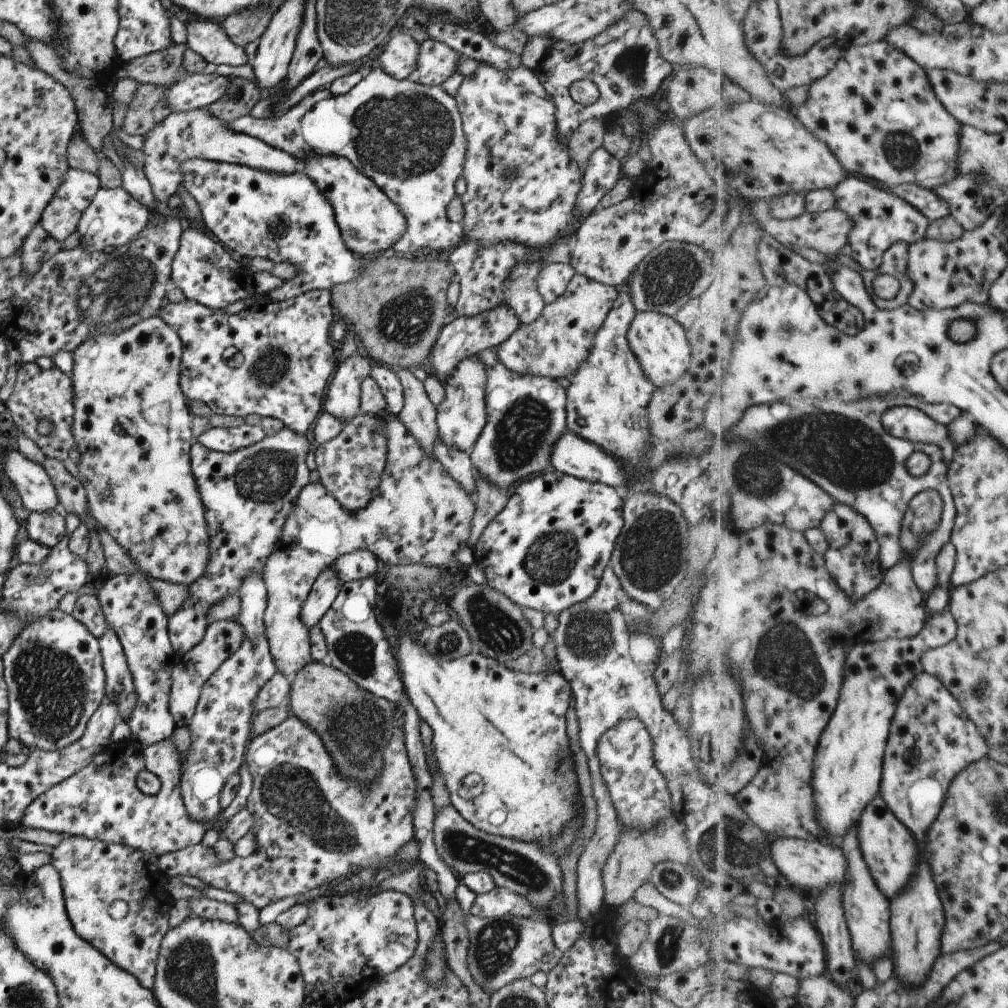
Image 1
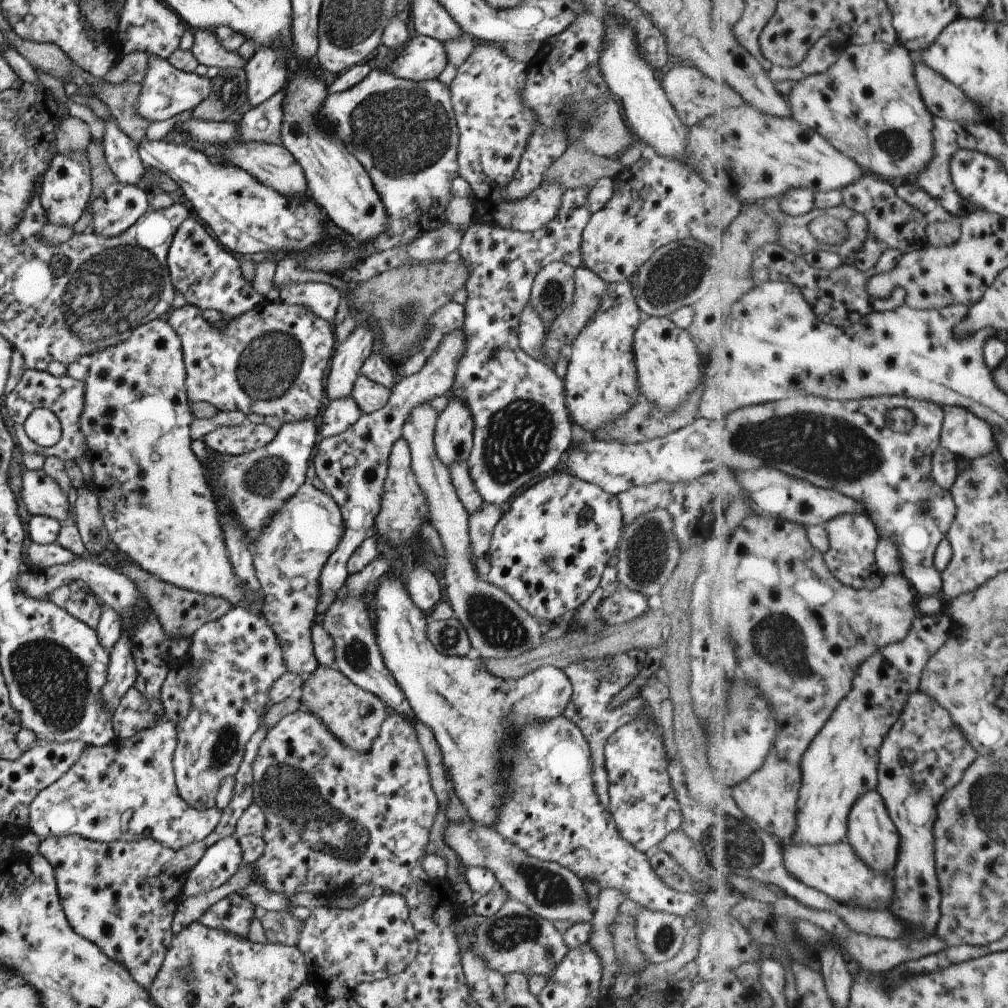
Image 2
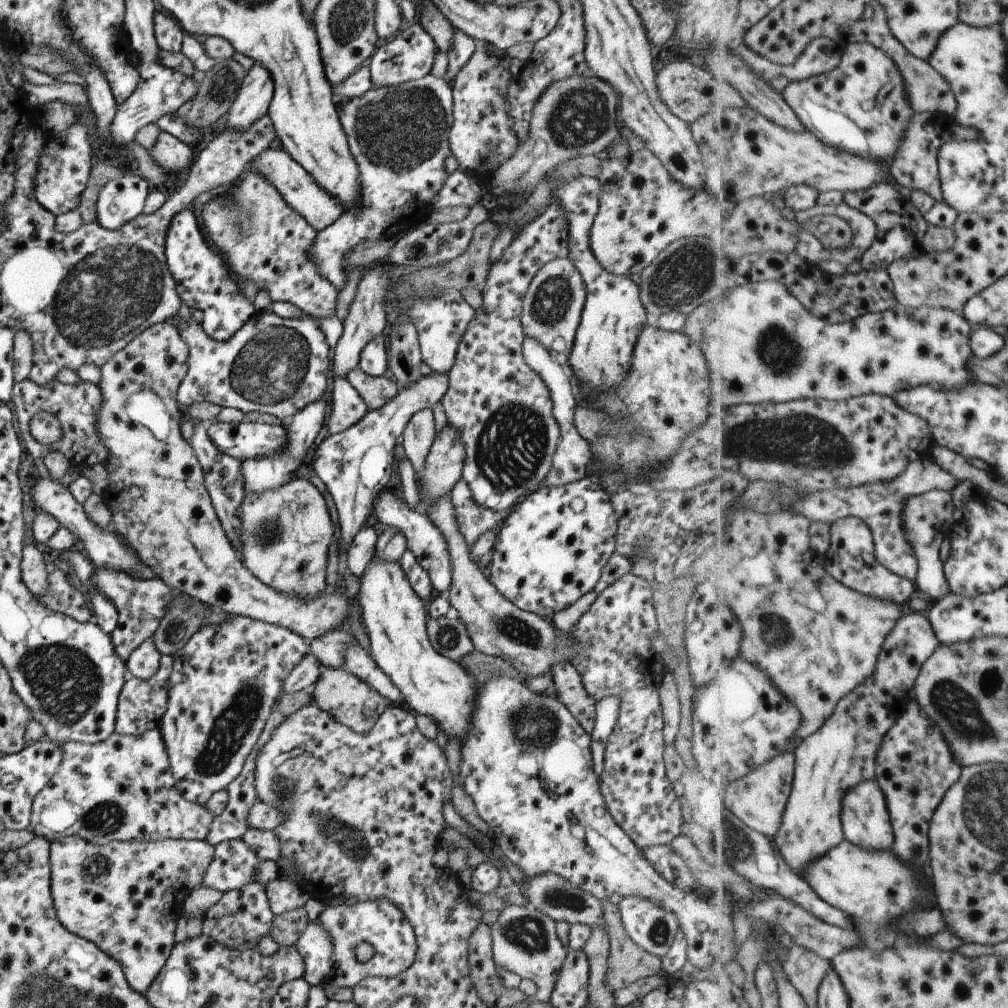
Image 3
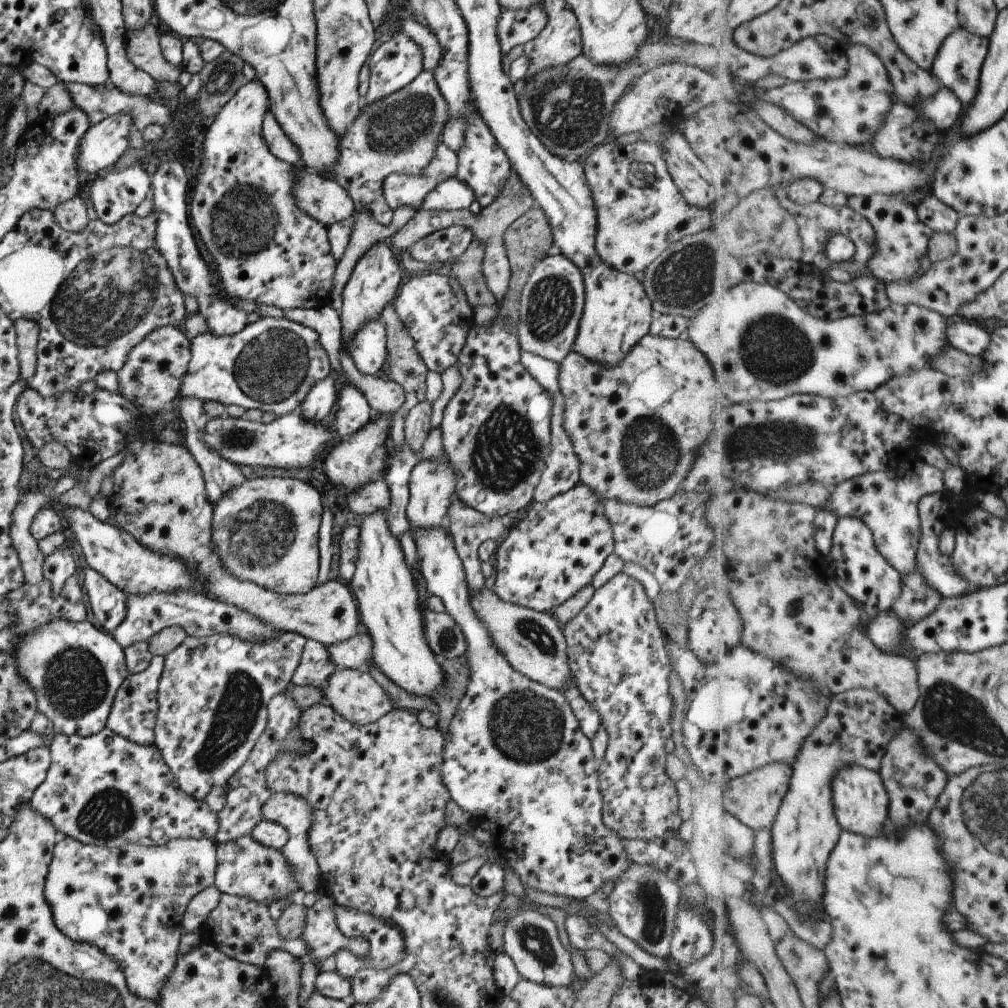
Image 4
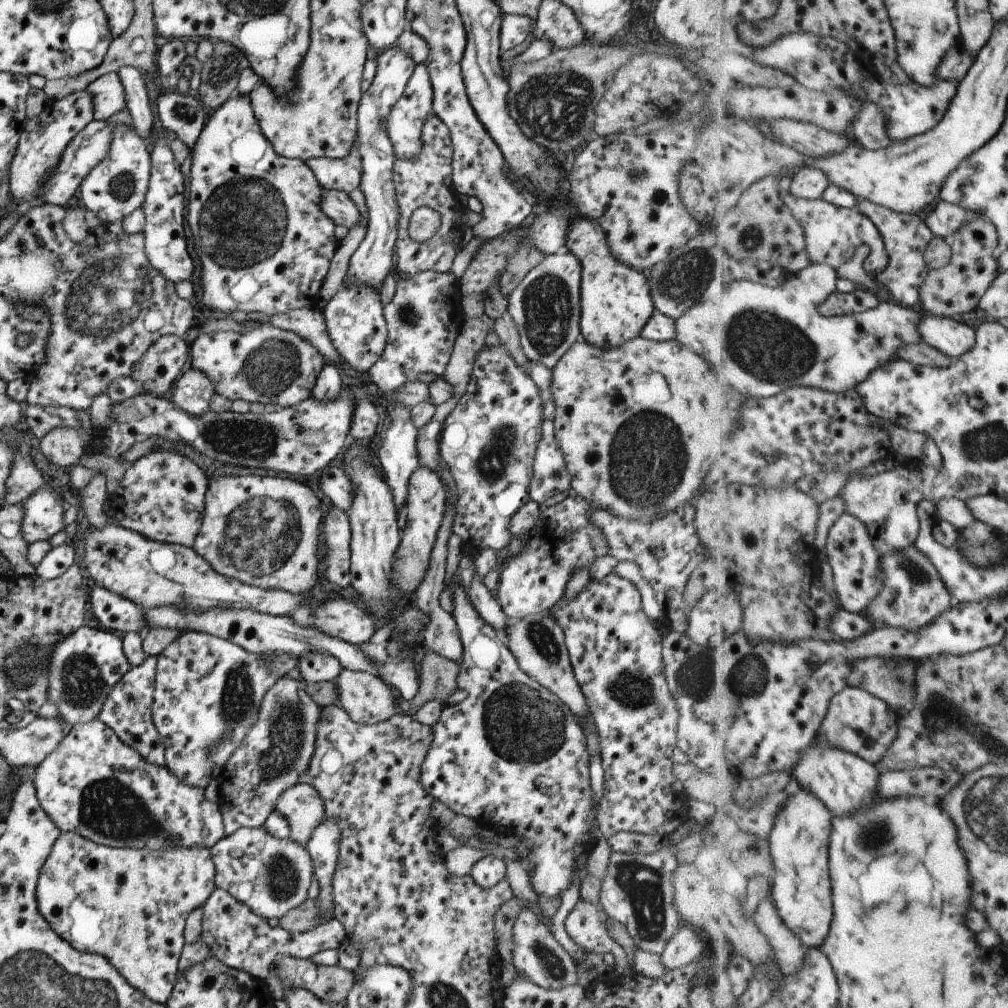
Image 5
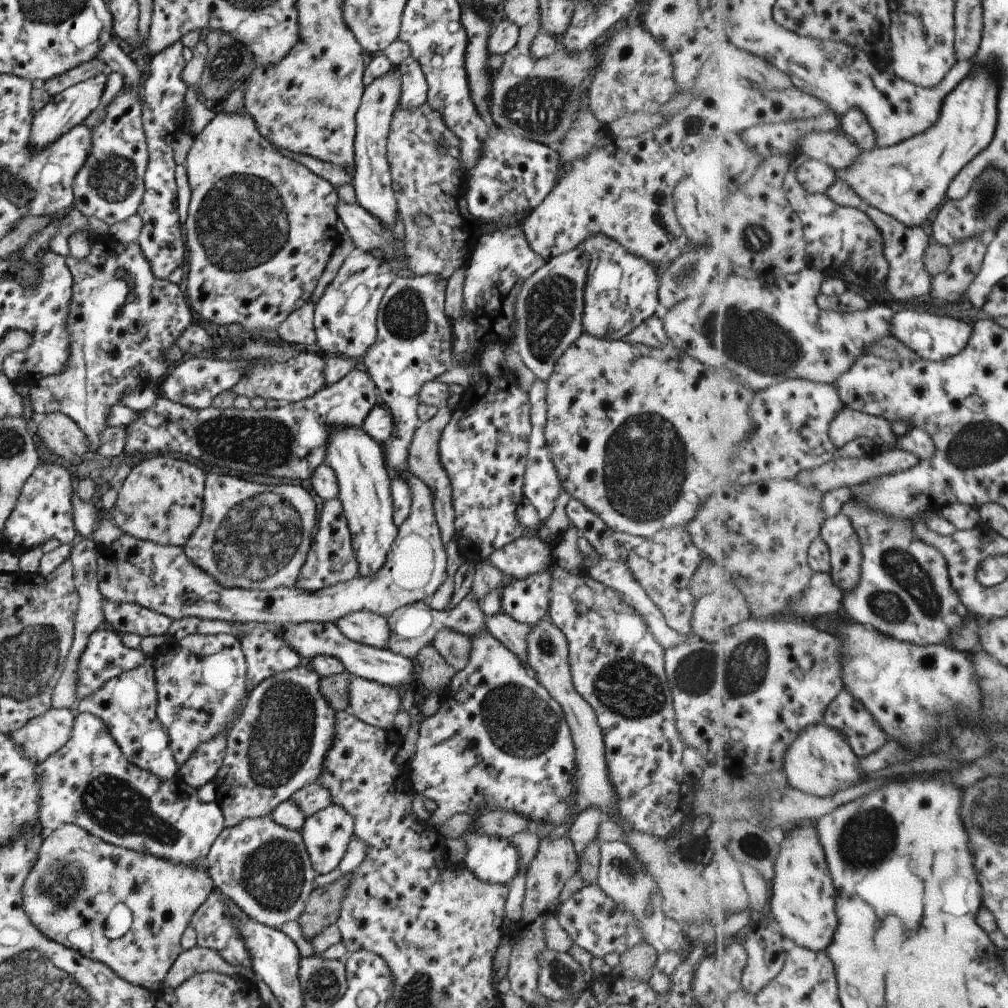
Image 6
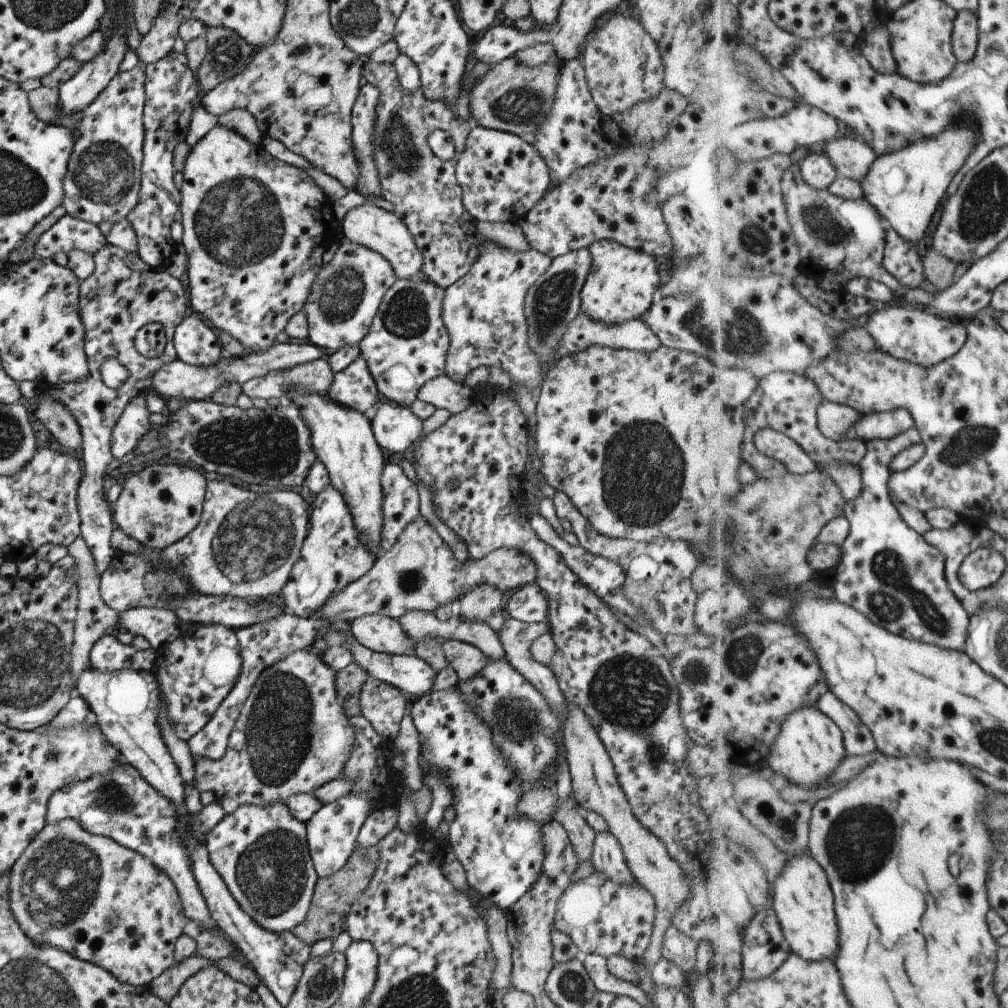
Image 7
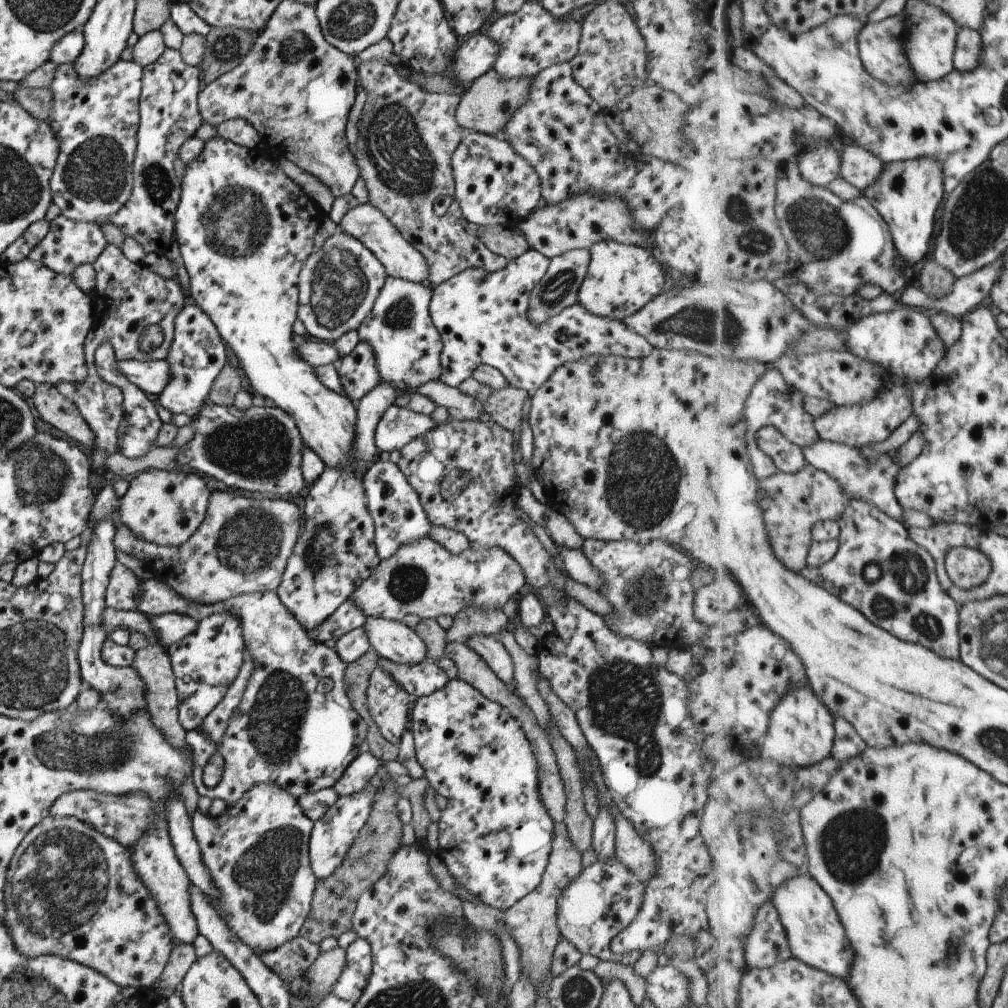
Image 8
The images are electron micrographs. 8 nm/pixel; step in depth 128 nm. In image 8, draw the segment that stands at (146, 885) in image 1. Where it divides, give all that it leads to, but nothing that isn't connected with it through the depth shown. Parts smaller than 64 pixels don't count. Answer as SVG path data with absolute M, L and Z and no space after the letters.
M50 814L43 817L43 820L40 820L33 826L17 845L9 861L4 883L4 905L6 909L1 921L8 928L11 940L21 954L31 958L39 955L55 954L96 970L113 982L113 984L123 988L152 988L154 982L158 980L163 972L172 949L172 936L168 924L164 921L154 898L150 895L147 887L143 886L138 874L134 871L132 852L127 847L121 846L116 840L103 836L83 820L80 821L73 817L52 817Z

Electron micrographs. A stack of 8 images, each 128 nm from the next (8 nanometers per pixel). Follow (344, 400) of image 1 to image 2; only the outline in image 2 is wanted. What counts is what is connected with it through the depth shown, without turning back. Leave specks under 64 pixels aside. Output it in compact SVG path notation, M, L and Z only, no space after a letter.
M355 326L346 340L335 343L324 391L329 402L350 396L354 380L360 374L363 361L376 350L373 330Z

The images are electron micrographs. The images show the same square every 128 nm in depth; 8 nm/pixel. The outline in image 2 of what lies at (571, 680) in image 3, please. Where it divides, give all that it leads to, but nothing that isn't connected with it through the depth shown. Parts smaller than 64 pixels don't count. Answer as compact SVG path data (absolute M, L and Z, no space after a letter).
M631 649L627 652L615 654L593 660L580 660L569 663L562 671L570 680L572 693L568 705L562 715L570 720L587 741L590 750L591 782L599 804L608 810L608 782L604 769L604 744L612 732L621 725L633 723L638 718L638 713L644 709L646 702L640 695L632 696L624 700L618 707L608 707L608 702L624 689L639 674L639 671L647 665L647 652L642 649Z

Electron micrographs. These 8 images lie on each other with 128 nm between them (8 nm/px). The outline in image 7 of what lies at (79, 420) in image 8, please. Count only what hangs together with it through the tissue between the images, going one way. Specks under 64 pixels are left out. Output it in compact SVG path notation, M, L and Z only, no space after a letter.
M49 397L37 400L34 418L45 426L59 446L75 450L82 443L74 416L61 403L52 401Z

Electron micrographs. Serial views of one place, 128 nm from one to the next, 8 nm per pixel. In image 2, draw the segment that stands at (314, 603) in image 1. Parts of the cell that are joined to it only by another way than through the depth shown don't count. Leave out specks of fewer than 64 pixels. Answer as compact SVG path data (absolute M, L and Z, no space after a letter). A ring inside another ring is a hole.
M462 328L445 333L440 343L426 354L426 361L416 373L396 379L383 408L359 415L359 418L356 418L356 421L342 433L324 438L316 445L313 456L314 474L323 482L325 492L339 507L344 526L344 533L335 550L321 567L318 599L314 608L317 619L323 617L327 607L335 600L335 592L344 585L348 577L346 560L349 555L371 533L374 518L380 507L390 448L395 439L401 436L408 410L416 404L429 402L434 396L448 394L454 381L456 366L464 350L465 339ZM345 454L351 454L355 458L355 464L350 468L341 468L339 463Z

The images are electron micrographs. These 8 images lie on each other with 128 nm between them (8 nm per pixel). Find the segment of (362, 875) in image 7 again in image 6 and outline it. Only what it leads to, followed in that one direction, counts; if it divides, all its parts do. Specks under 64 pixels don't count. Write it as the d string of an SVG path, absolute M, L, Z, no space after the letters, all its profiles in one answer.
M348 873L322 888L311 891L303 913L295 920L302 929L304 938L309 940L322 928L336 922L340 902L351 875Z

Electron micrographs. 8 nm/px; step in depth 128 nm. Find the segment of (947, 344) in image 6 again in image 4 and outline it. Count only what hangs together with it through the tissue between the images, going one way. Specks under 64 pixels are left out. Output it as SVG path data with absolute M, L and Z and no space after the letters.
M951 319L948 329L950 346L958 348L967 354L981 356L992 345L992 334L989 334L983 326L979 326L975 320L962 321Z

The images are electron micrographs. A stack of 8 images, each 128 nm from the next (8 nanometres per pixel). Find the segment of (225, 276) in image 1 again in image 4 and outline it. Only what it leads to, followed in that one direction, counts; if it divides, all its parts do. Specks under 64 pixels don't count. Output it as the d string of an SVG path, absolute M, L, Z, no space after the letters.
M155 162L150 169L150 188L152 190L152 210L156 212L155 244L156 249L165 259L167 268L183 295L193 296L198 304L198 314L202 316L207 325L206 332L216 337L237 334L246 324L246 314L238 310L234 303L226 301L219 290L211 281L209 266L201 259L197 251L197 244L193 239L189 218L187 214L187 202L185 192L189 187L189 181L185 179L182 166L175 162Z

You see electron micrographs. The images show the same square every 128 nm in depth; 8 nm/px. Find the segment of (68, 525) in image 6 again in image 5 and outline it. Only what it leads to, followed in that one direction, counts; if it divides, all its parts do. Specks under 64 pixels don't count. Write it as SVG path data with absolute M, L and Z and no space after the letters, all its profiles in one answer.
M45 486L23 502L23 520L21 528L27 544L49 540L59 530L70 530L63 524L65 504L59 495L49 486Z

